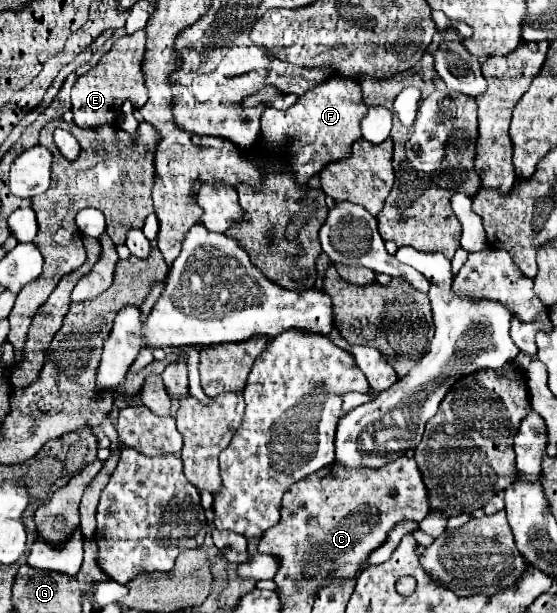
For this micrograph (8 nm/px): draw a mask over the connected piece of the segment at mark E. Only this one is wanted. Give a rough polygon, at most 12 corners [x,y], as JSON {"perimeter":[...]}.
{"perimeter":[[144,30],[118,38],[72,88],[74,122],[116,126],[146,102]]}

